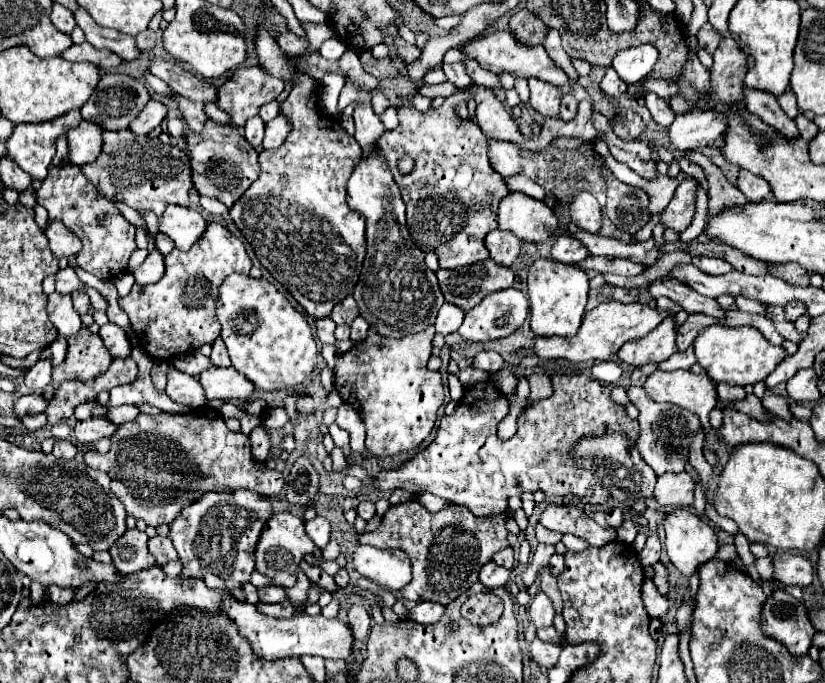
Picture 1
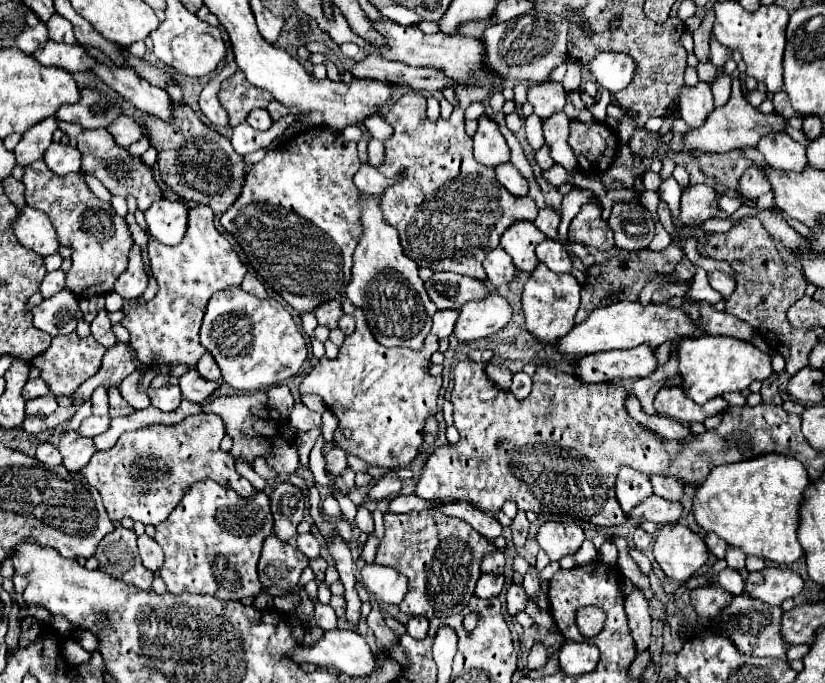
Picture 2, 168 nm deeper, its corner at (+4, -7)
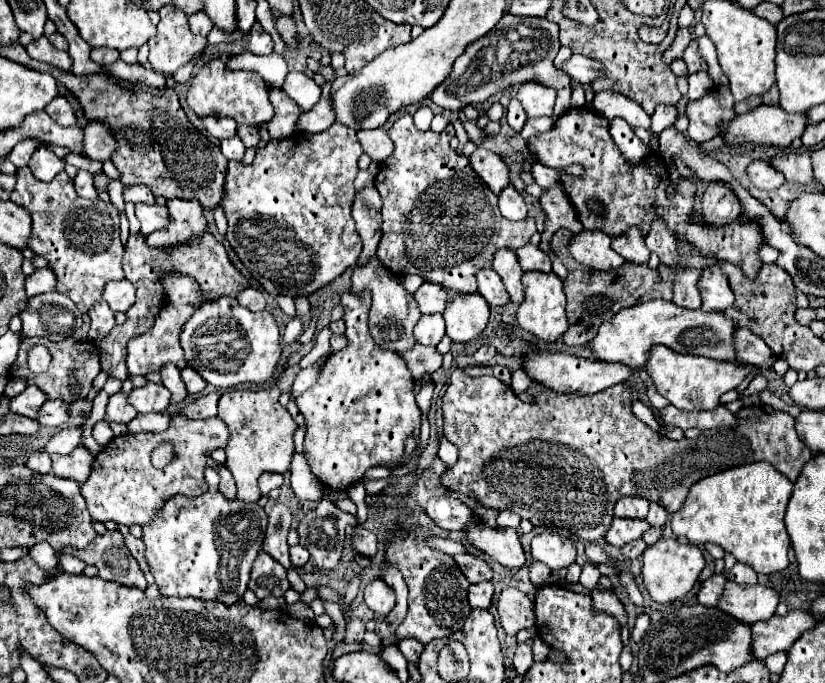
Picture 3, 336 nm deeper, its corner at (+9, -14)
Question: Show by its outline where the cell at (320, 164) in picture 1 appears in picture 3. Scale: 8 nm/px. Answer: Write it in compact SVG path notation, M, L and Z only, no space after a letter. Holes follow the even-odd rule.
M333 124L331 128L327 128L325 132L319 134L309 134L309 132L293 132L299 136L291 136L287 140L281 142L267 142L265 148L261 148L253 160L253 164L243 166L241 162L229 162L229 172L227 172L227 180L225 180L225 198L221 200L221 206L225 208L225 216L227 216L227 234L225 238L229 240L231 248L237 252L239 260L245 264L245 268L251 272L251 276L271 294L271 296L291 296L291 298L307 298L313 292L325 288L329 282L333 282L337 276L341 276L347 268L355 266L355 262L361 256L363 244L359 240L359 234L355 230L355 222L351 218L351 200L355 196L355 186L353 180L359 172L357 168L357 160L363 154L363 148L357 140L357 134L353 128L347 128L343 124Z

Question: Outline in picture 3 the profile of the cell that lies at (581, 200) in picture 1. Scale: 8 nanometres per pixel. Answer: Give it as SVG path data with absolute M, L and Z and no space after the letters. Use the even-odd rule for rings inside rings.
M587 230L573 234L569 238L571 256L595 270L611 270L619 268L625 260L611 248L611 238L599 230Z

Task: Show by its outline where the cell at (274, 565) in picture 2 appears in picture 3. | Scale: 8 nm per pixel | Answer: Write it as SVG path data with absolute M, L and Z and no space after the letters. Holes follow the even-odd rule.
M259 552L255 566L251 570L251 580L249 580L249 590L257 594L259 600L265 596L283 596L285 590L289 590L289 580L287 580L287 570L267 552Z

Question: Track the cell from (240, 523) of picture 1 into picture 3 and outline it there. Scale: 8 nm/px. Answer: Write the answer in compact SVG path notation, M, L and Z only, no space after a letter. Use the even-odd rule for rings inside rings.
M207 466L205 480L208 491L197 498L189 496L173 496L163 506L163 512L151 522L143 526L143 542L147 546L145 556L155 576L155 584L163 596L179 596L179 598L199 598L199 600L221 600L225 596L225 604L239 602L247 590L249 574L257 552L263 546L265 528L267 528L267 514L259 504L243 504L241 500L227 500L218 490L220 477L217 471Z

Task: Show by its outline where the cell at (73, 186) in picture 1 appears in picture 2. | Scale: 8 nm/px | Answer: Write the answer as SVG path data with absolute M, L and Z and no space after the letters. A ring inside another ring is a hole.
M34 161L24 169L24 199L26 205L44 211L58 235L58 243L72 249L72 267L66 273L66 287L78 297L106 295L112 291L120 273L128 265L132 237L126 221L108 207L110 203L98 199L84 183L80 173L56 175L44 161Z

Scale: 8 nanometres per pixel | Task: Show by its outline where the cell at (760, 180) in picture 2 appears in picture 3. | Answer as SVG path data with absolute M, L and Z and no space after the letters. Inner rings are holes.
M753 160L747 166L747 174L749 174L751 184L759 190L775 190L785 182L783 176L779 176L779 172L775 172L775 168L771 168L763 160Z

